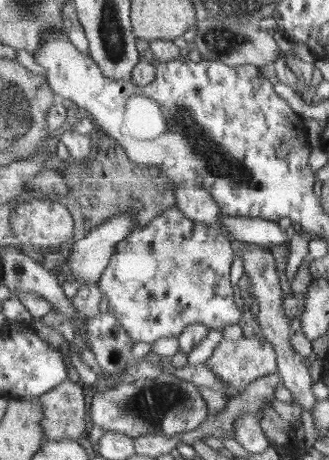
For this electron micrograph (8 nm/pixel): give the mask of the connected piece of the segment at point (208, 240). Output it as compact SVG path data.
M173 206L165 213L156 216L153 222L147 224L147 226L133 230L129 237L119 243L116 253L112 256L111 262L102 274L99 283L103 294L108 299L108 311L119 319L119 322L131 335L133 342L146 342L152 346L160 338L179 337L187 327L195 323L206 324L209 328L221 328L229 326L229 324L238 324L243 314L240 302L233 294L233 282L231 282L231 266L233 266L233 262L235 262L235 252L233 252L233 245L228 236L219 232L217 228L209 226L209 224L190 220L177 206Z

